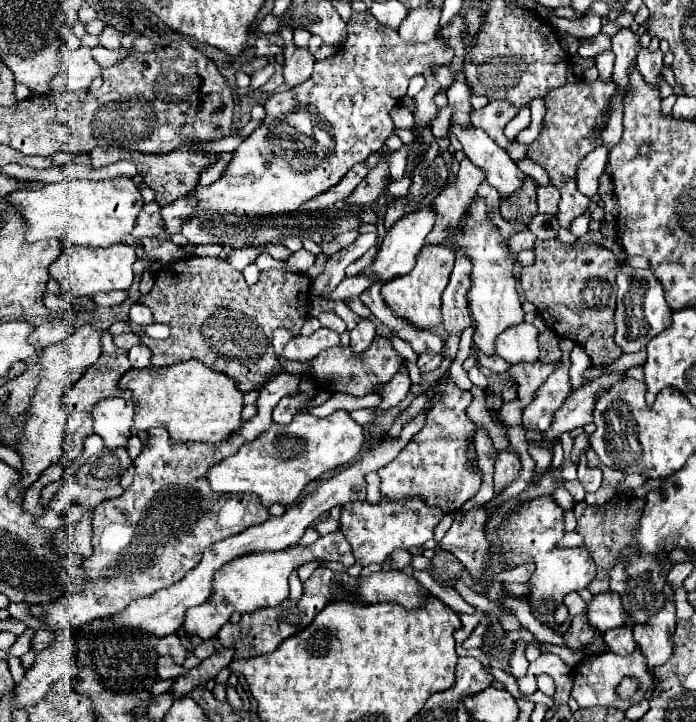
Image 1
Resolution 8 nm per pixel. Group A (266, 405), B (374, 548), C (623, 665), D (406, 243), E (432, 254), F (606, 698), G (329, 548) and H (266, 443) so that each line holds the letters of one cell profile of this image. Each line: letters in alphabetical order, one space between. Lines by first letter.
A
B
C F
D
E
G
H

